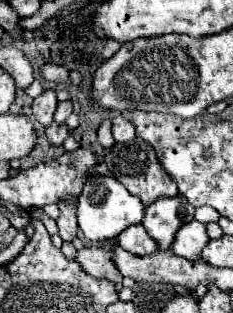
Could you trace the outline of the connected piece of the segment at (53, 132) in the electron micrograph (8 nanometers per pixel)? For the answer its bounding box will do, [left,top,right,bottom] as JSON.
[46,124,70,146]

